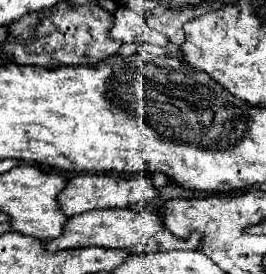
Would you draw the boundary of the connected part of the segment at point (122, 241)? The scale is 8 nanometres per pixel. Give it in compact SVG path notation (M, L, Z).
M107 208L107 210L93 210L81 216L73 216L67 220L63 234L59 238L47 240L45 250L69 250L69 248L85 248L85 246L99 246L99 248L121 248L131 254L139 252L161 252L161 250L197 250L201 234L193 234L189 240L179 240L177 236L165 230L157 212L147 210L129 210L129 208Z

